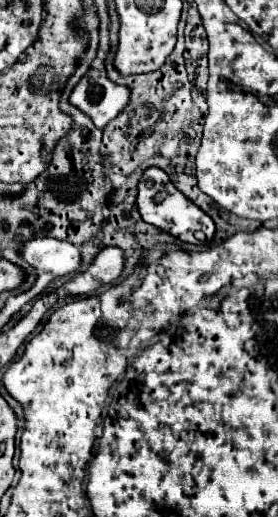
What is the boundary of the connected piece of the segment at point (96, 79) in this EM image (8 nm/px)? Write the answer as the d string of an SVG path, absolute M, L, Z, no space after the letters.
M101 35L97 57L89 69L89 73L77 83L69 101L85 111L95 123L95 127L105 129L109 121L113 121L127 105L131 91L129 87L117 85L107 77L105 57L109 53L109 35Z

